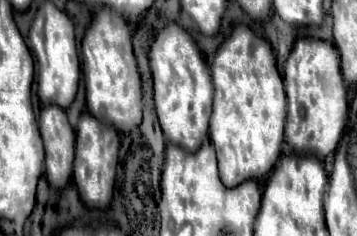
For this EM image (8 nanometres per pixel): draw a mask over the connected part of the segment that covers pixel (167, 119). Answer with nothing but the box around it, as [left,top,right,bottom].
[150,21,212,151]

